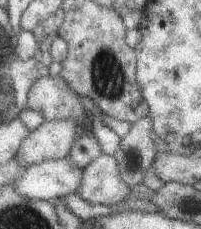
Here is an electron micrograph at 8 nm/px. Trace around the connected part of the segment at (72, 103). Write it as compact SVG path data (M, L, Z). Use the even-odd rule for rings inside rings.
M59 75L38 78L28 90L25 108L35 110L44 121L69 119L77 128L77 136L87 131L88 116L79 102L79 96Z

